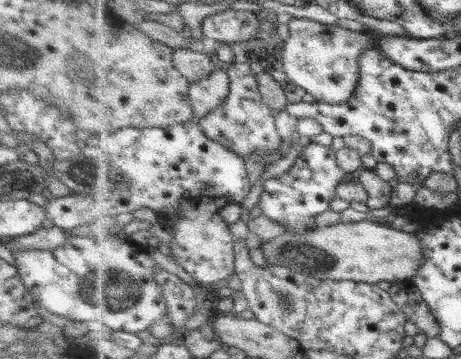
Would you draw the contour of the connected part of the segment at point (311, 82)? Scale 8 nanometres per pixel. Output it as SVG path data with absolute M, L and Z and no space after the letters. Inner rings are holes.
M291 18L290 35L285 40L284 67L297 86L310 93L315 100L329 104L345 104L358 89L360 68L358 58L369 47L379 48L378 37L371 30L333 24L321 24L315 20Z

